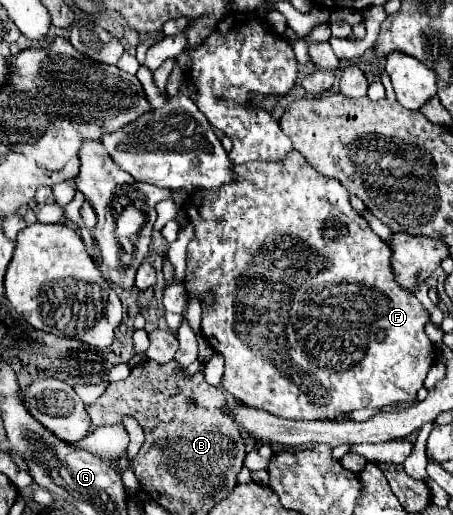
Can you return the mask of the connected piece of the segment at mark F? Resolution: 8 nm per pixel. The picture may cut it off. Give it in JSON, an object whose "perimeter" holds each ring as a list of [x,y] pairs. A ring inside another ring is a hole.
{"perimeter":[[[291,152],[285,162],[253,162],[241,164],[233,170],[237,174],[233,184],[191,192],[195,196],[187,198],[185,202],[187,218],[195,226],[195,236],[187,246],[185,288],[193,290],[199,300],[207,290],[215,292],[215,308],[205,312],[201,330],[213,350],[225,358],[221,386],[241,404],[265,408],[269,414],[277,414],[289,420],[339,420],[349,412],[367,406],[383,408],[399,402],[415,402],[417,390],[423,386],[429,368],[437,360],[437,348],[425,336],[425,322],[429,320],[429,312],[409,290],[399,288],[391,268],[391,248],[369,228],[365,218],[353,210],[349,194],[341,182],[313,172],[313,168],[299,152]]]}

